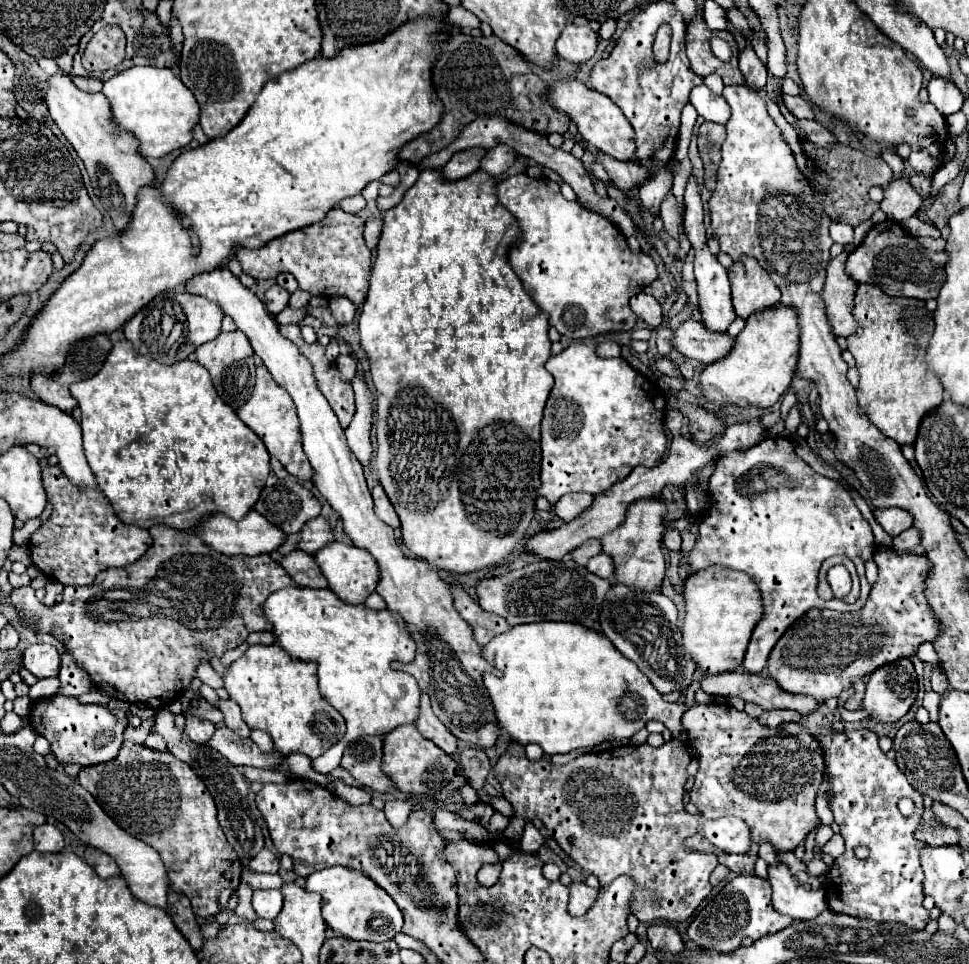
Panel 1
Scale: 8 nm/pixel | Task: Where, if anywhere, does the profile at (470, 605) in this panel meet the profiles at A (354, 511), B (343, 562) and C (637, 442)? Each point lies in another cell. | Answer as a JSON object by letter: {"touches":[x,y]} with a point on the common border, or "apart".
{"A":{"touches":[462,617]},"B":"apart","C":"apart"}

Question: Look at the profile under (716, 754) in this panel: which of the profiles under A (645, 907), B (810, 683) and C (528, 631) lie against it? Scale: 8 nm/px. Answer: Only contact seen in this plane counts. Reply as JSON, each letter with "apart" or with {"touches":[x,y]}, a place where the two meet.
{"A":{"touches":[738,817]},"B":"apart","C":{"touches":[681,721]}}

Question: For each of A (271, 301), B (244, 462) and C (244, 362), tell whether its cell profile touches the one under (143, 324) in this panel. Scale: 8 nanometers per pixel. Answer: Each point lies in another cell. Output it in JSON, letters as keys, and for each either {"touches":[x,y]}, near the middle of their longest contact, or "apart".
{"A":"apart","B":{"touches":[150,356]},"C":{"touches":[206,341]}}

